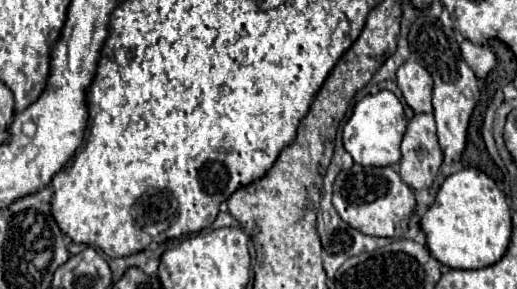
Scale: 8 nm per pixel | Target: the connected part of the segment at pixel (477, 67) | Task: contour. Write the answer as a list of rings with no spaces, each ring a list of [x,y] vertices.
[[[464,40],[460,44],[460,50],[462,50],[462,58],[478,78],[486,78],[486,74],[496,66],[496,56],[486,46],[478,46],[478,44],[472,44],[470,40]]]

